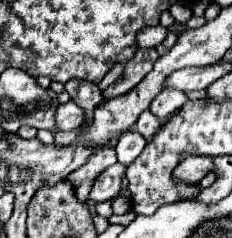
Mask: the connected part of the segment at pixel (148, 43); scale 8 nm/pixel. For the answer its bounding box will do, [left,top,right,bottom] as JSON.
[136,26,168,48]

